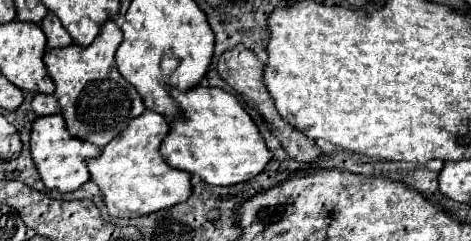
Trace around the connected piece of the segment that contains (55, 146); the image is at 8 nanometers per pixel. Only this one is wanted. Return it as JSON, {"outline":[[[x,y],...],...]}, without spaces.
{"outline":[[[46,115],[46,117],[38,117],[32,125],[30,153],[32,153],[32,159],[36,163],[36,169],[40,173],[42,183],[46,185],[46,189],[56,189],[56,191],[68,193],[68,191],[78,189],[80,185],[84,185],[90,179],[86,159],[98,155],[100,147],[72,137],[60,115]]]}

